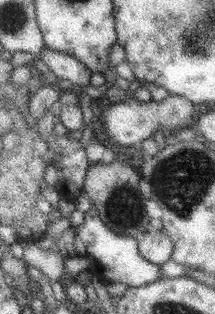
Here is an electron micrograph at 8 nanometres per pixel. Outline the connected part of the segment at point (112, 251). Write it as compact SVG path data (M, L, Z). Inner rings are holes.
M92 206L85 212L83 221L81 226L75 228L74 246L78 256L86 256L92 260L88 272L97 275L105 283L121 282L128 287L139 287L161 279L159 265L139 255L136 237L114 234L103 225Z

